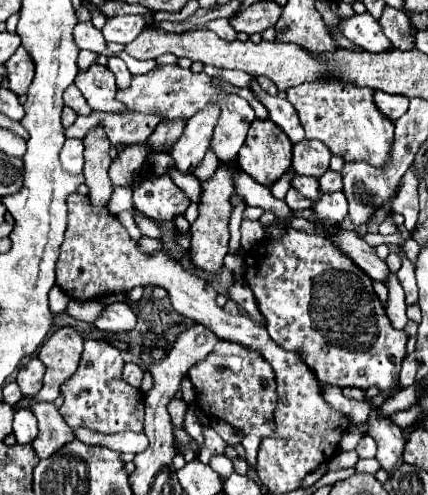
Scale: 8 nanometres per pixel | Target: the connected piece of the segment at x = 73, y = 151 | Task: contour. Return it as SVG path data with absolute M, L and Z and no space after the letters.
M67 139L61 149L61 163L71 173L83 171L83 141L81 139Z

